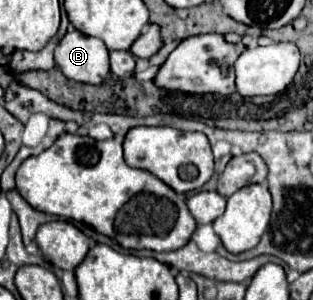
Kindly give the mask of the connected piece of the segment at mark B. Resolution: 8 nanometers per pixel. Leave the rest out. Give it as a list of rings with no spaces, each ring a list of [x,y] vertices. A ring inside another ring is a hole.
[[[69,30],[55,48],[55,64],[69,80],[101,84],[109,74],[109,52],[103,40]]]

